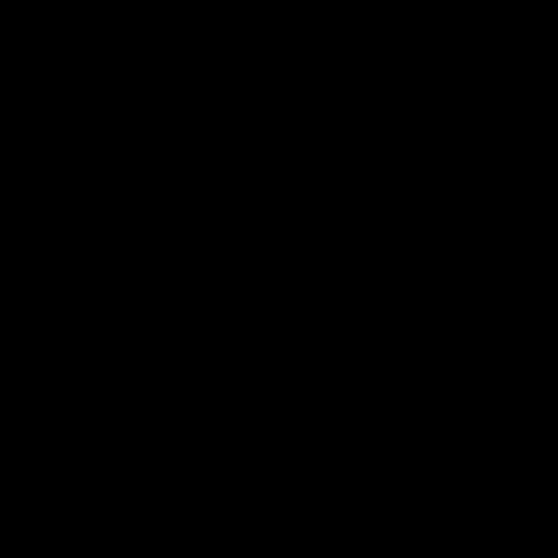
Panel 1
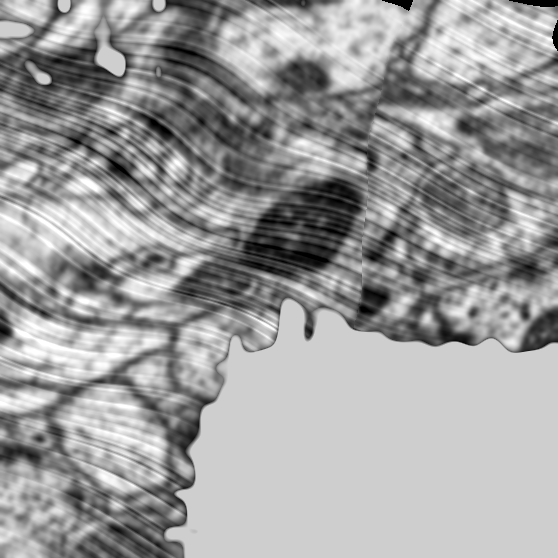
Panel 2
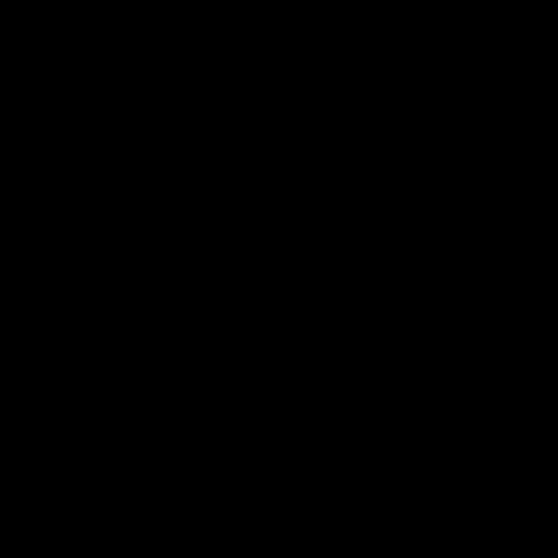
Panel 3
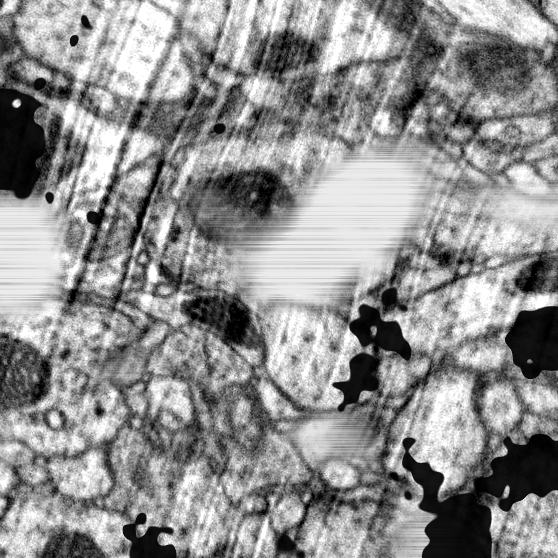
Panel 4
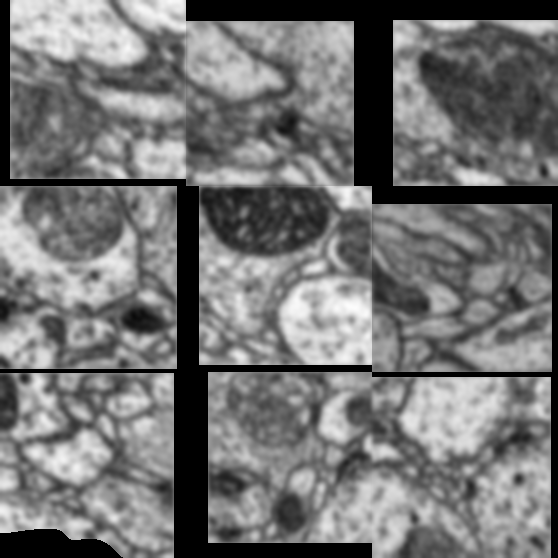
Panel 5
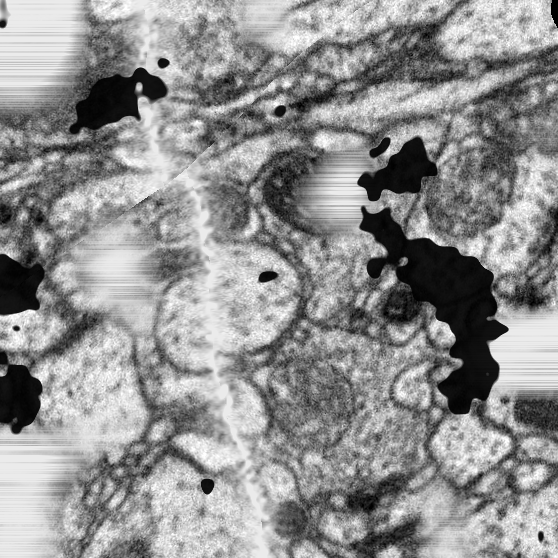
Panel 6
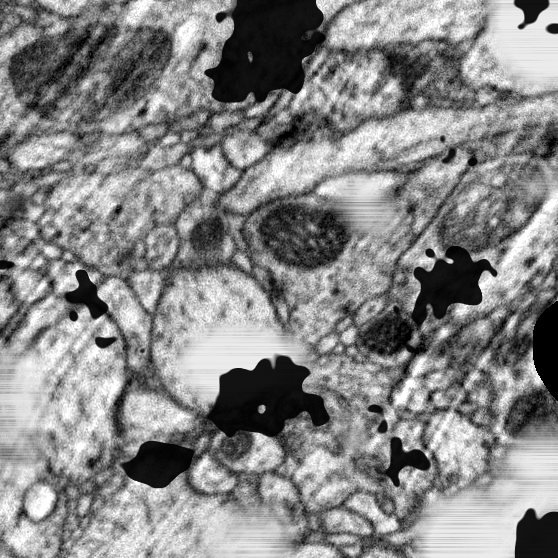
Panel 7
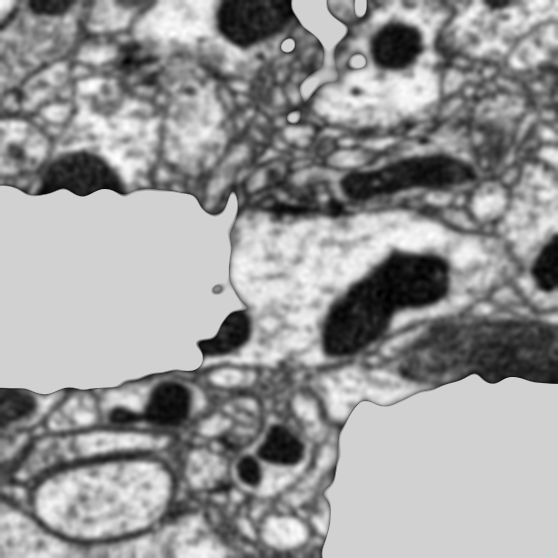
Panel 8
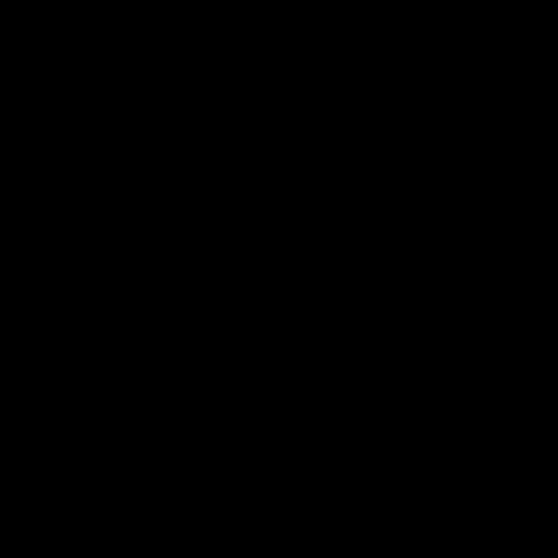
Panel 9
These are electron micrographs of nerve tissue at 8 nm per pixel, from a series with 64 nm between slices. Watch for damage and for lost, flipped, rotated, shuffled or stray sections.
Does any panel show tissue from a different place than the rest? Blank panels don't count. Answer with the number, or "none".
8

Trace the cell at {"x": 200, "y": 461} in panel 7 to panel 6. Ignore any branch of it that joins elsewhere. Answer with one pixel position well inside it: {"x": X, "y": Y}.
{"x": 212, "y": 453}

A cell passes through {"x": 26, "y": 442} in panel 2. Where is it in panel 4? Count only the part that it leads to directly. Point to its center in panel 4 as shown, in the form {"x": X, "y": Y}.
{"x": 500, "y": 407}

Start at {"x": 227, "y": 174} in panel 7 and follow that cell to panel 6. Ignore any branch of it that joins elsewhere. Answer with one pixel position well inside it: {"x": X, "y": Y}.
{"x": 187, "y": 137}

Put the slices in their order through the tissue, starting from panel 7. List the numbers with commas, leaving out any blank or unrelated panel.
7, 6, 5, 2, 4

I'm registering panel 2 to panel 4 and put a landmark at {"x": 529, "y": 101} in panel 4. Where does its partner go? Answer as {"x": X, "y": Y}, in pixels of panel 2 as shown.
{"x": 33, "y": 112}

